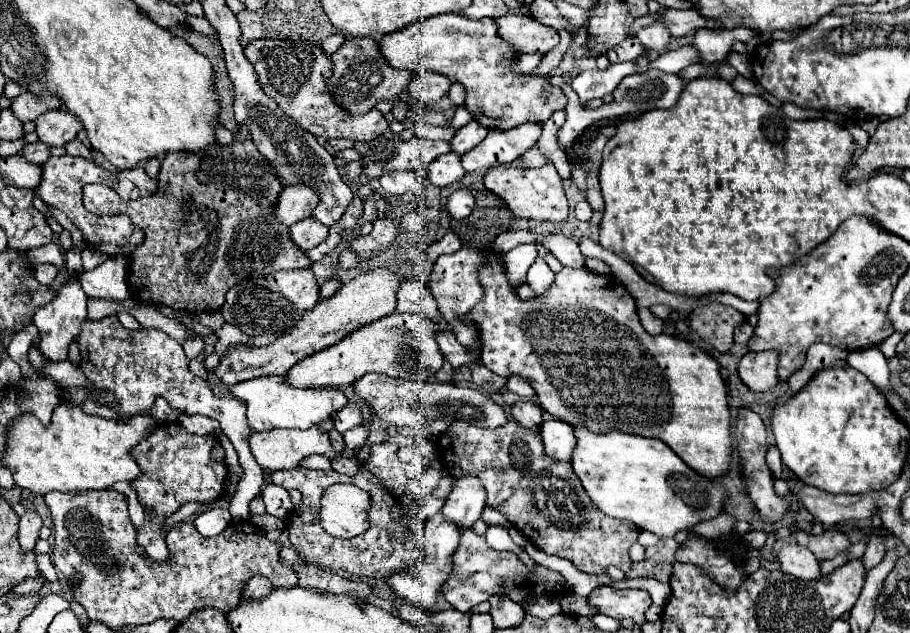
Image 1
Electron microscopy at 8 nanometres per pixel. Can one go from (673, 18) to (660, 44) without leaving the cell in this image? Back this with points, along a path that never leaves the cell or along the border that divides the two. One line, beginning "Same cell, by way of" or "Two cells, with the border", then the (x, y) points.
Two cells, with the border (637, 38), (637, 34), (642, 29), (648, 28), (650, 25), (659, 23), (663, 24), (665, 28), (668, 28), (668, 31), (670, 32), (672, 39)

